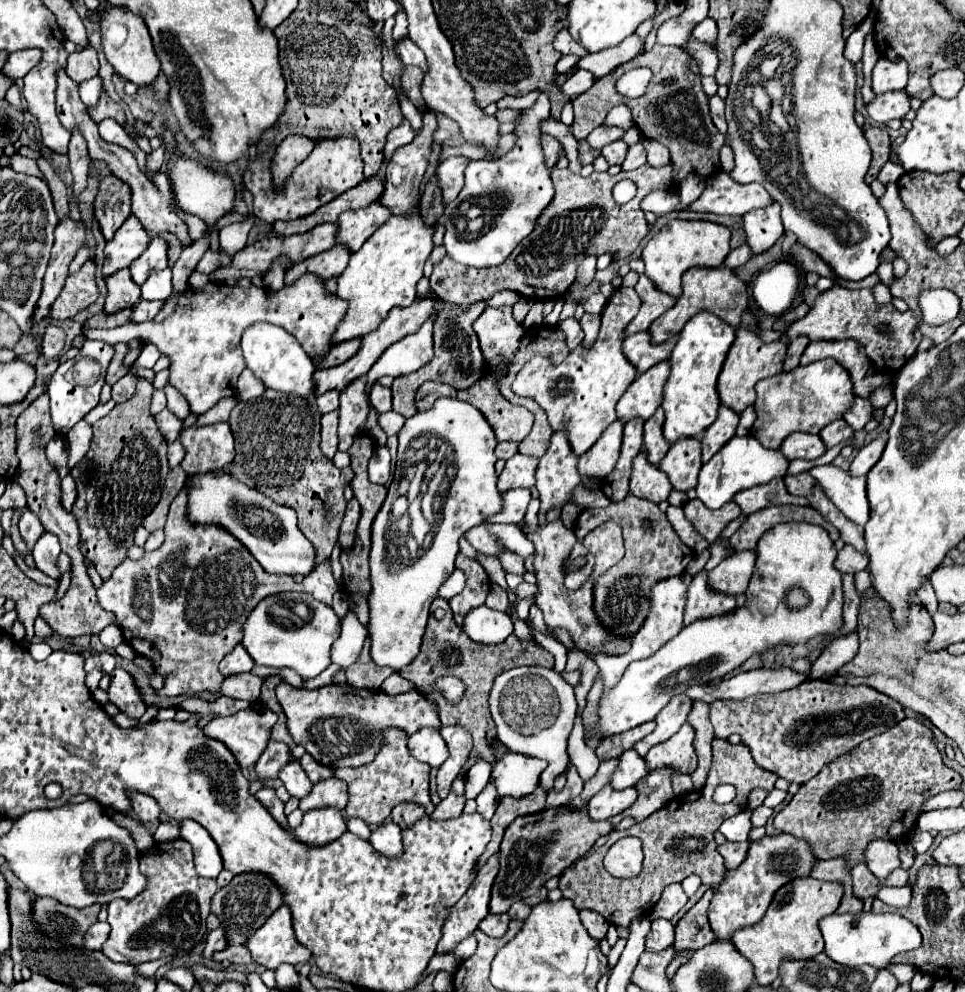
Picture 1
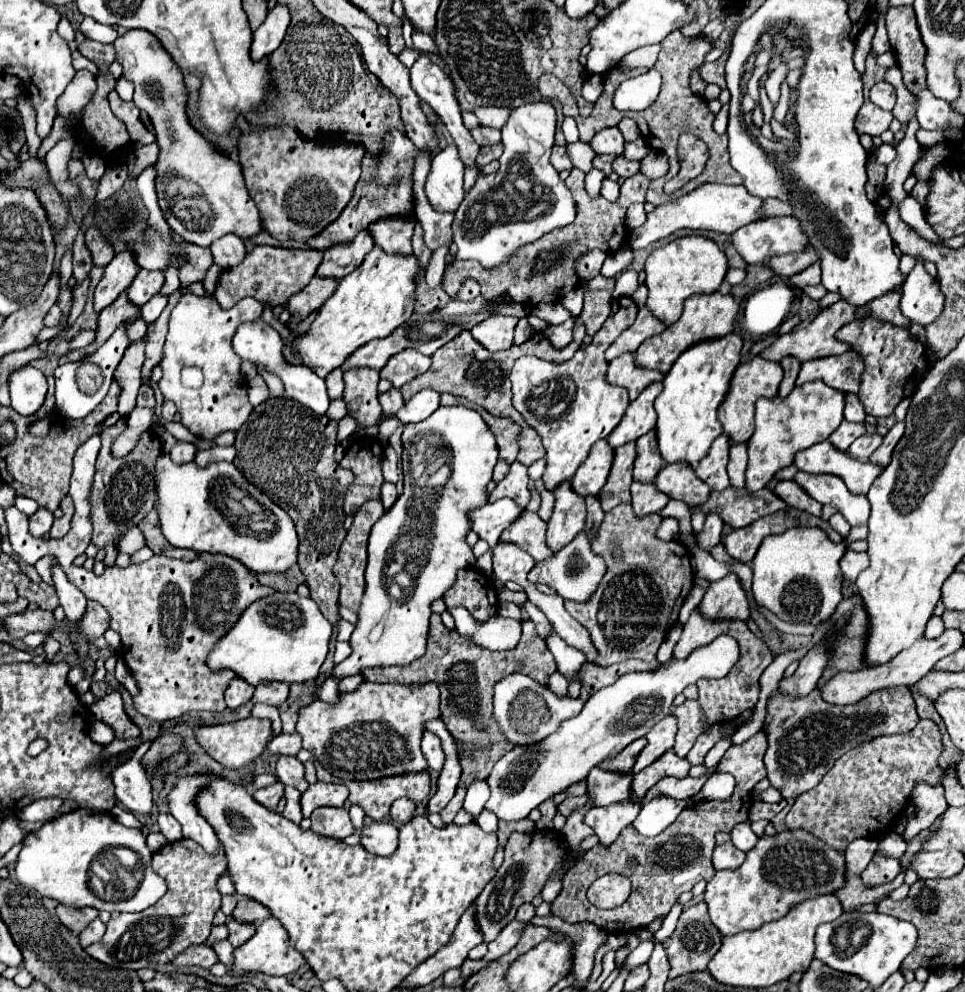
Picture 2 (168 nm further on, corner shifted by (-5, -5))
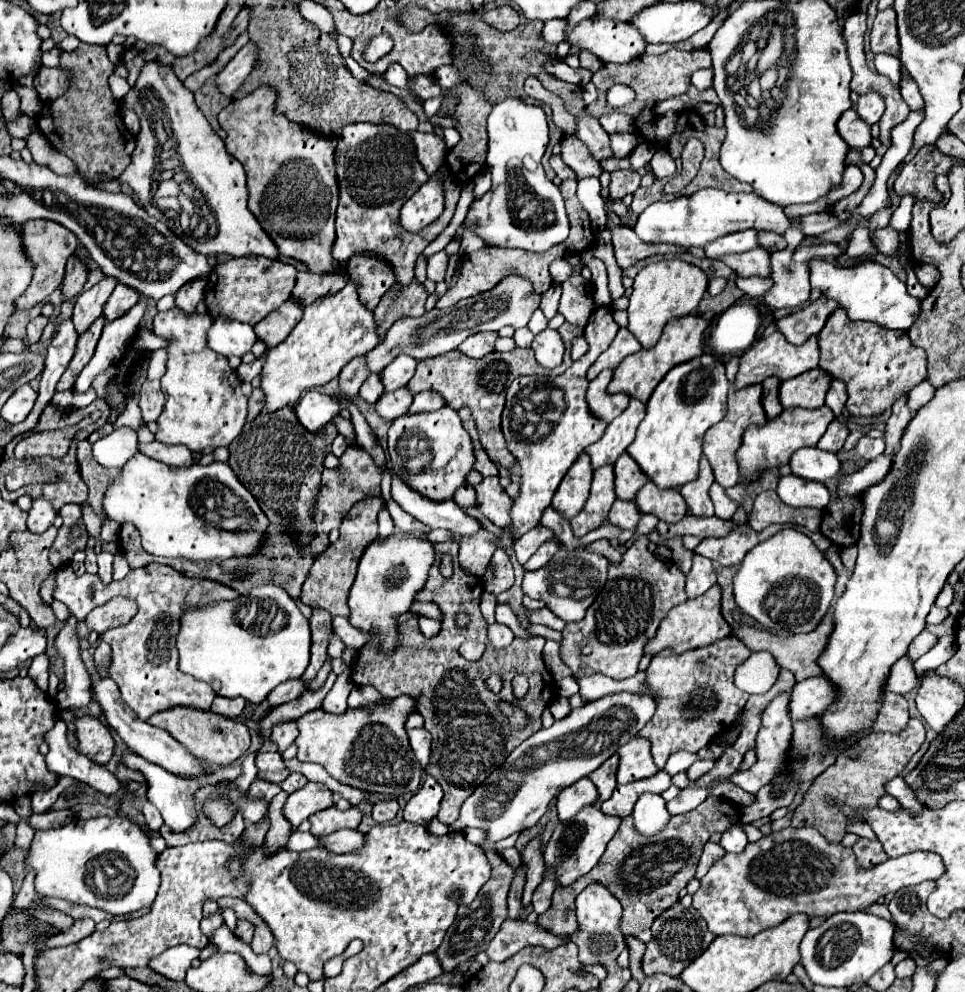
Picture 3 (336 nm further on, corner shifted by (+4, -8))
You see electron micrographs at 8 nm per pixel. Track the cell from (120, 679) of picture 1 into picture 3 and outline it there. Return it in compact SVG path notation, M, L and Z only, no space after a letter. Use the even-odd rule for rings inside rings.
M84 715L76 719L76 735L80 743L80 753L88 759L104 765L114 755L114 739L110 729L96 717Z

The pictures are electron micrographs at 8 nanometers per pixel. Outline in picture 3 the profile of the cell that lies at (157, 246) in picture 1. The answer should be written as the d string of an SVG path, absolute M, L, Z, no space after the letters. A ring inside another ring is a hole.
M122 283L116 285L114 293L110 295L110 299L104 305L104 317L108 321L114 321L118 317L122 317L128 309L132 309L138 303L140 295L136 295L136 291L132 291L130 287L124 287Z

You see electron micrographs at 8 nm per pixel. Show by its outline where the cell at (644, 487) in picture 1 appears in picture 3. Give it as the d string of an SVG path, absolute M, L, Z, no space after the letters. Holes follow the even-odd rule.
M616 499L610 513L608 513L608 519L612 525L618 525L622 529L622 535L620 535L620 543L628 541L634 537L636 533L636 525L640 521L640 511L636 507L634 501L622 501L622 499Z

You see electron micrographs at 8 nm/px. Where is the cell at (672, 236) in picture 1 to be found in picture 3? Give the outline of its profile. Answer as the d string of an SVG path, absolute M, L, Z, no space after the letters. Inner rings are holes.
M682 259L650 263L634 277L634 291L630 295L628 305L630 315L628 329L636 335L642 347L652 347L660 339L666 321L696 311L706 291L708 291L708 275L700 267L686 263Z

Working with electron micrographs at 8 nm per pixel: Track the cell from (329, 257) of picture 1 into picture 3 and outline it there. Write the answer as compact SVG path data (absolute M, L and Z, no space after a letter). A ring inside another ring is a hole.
M288 299L288 303L272 311L272 315L266 315L266 319L262 319L254 327L258 339L262 339L268 349L276 347L288 337L294 325L302 319L302 311L304 311L304 305L298 299Z

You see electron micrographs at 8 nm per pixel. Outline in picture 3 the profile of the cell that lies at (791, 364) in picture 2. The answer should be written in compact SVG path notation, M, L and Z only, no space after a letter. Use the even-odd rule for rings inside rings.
M764 379L764 391L762 391L762 405L764 405L764 411L766 411L766 417L772 419L776 415L782 413L782 407L780 407L780 399L778 399L778 387L780 387L780 379Z

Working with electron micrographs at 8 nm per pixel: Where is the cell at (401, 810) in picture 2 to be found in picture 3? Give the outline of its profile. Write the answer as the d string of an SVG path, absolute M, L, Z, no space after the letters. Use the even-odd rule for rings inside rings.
M394 799L378 801L374 803L374 809L372 809L372 817L376 823L388 823L396 817L396 813L398 813L398 803Z

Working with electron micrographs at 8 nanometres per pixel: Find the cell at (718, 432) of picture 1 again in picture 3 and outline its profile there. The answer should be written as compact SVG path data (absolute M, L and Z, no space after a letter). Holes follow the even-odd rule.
M706 457L700 459L700 475L692 481L680 487L682 497L688 503L688 513L692 515L714 515L714 505L710 501L708 489L714 483L714 473Z

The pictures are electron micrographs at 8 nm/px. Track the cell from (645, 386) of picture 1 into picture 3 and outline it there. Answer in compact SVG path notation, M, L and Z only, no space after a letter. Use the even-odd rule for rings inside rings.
M630 399L630 405L606 427L602 439L586 447L594 469L614 463L620 453L628 449L634 439L636 427L640 425L640 419L644 419L644 407L646 405L640 399Z

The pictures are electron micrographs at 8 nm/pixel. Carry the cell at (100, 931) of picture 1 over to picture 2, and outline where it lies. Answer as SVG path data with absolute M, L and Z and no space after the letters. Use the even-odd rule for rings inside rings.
M95 918L95 920L81 932L81 936L79 936L79 944L81 944L83 948L87 948L89 944L101 940L103 934L105 934L105 924L103 924L99 918Z

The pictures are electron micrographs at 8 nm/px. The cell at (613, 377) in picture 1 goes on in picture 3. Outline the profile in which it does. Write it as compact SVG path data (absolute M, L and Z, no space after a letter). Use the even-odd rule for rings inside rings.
M596 307L584 329L584 337L590 345L586 355L574 361L562 375L554 377L552 381L550 377L520 375L508 387L506 407L502 411L502 431L508 441L508 449L516 455L522 471L520 497L514 499L512 507L512 535L516 539L540 523L542 511L550 505L552 495L570 465L588 445L596 443L608 427L604 419L592 415L586 403L586 389L590 383L586 373L598 355L614 341L618 329L620 327L612 317L610 307Z

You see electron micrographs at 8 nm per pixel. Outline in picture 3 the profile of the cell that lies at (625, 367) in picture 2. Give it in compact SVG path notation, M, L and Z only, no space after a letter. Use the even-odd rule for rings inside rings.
M604 369L596 379L590 381L588 393L586 393L586 401L590 405L590 411L598 417L602 417L604 421L612 421L614 417L618 417L630 401L630 395L618 393L618 395L610 395L606 391L608 383L612 381L612 369Z

